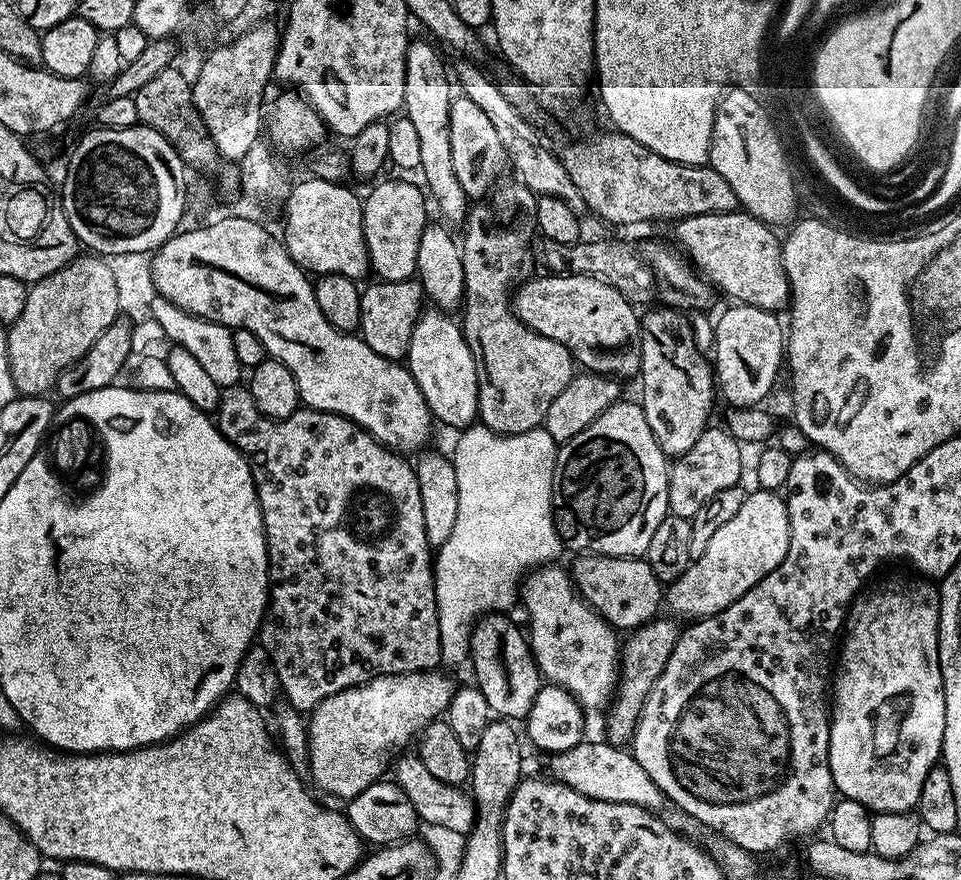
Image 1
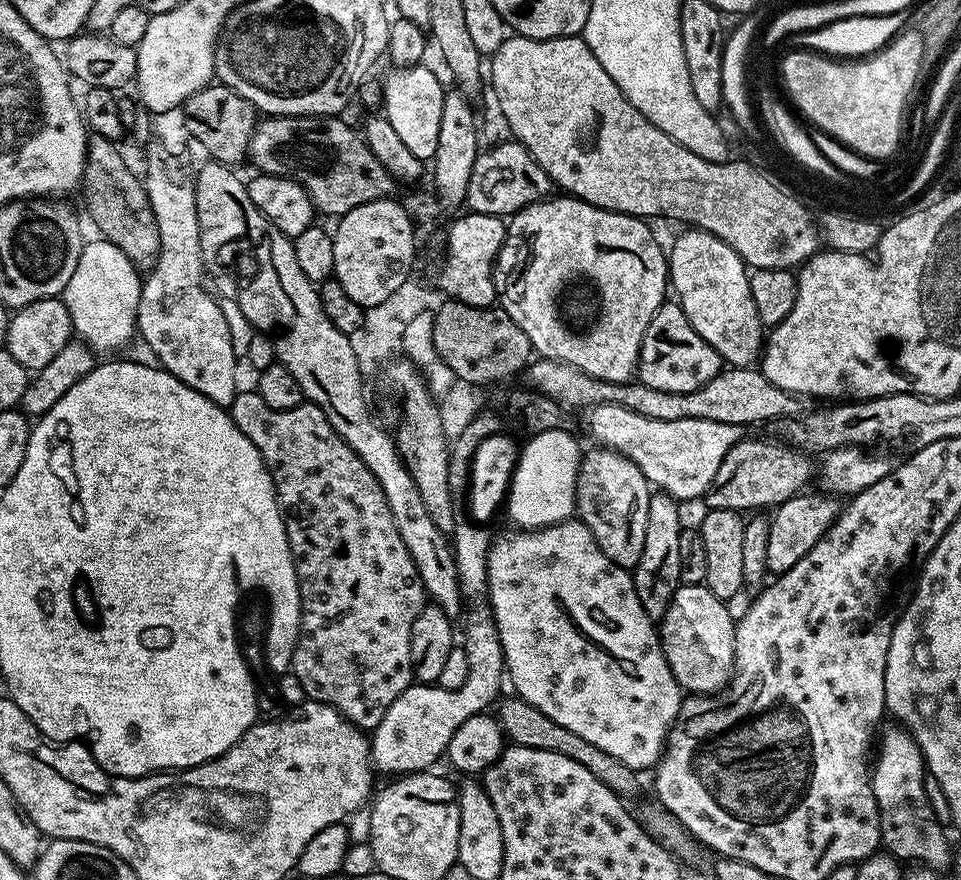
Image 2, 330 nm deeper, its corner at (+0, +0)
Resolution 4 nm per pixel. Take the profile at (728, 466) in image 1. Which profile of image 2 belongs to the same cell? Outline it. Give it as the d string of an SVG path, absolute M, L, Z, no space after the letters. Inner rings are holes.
M751 438L739 440L730 450L730 454L726 454L726 458L722 458L722 466L718 466L718 474L714 474L714 478L709 482L702 497L703 503L706 502L705 505L708 508L734 510L744 514L749 510L772 510L777 504L786 502L792 496L801 495L807 489L804 487L807 486L808 479L811 476L813 479L814 464L808 461L811 459L801 449L789 446L784 442L779 443L775 444L772 440L751 440Z

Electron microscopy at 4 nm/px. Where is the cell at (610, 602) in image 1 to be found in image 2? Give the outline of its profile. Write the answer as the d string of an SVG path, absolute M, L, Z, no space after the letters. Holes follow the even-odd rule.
M681 583L666 614L658 622L660 649L685 693L720 694L729 687L736 657L736 620L728 613L728 608L729 605L705 588L703 583Z

